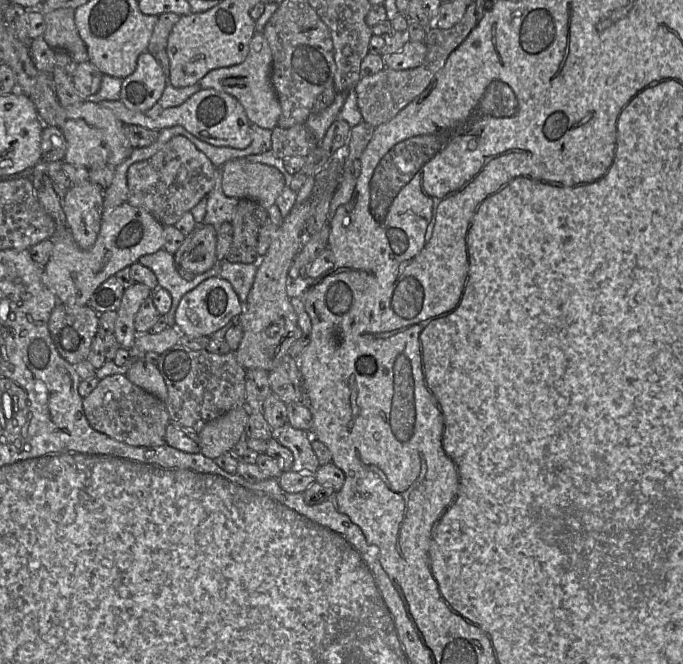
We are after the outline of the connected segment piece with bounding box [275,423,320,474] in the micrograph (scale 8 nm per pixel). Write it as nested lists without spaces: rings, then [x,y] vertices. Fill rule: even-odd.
[[[287,423],[275,431],[275,439],[292,452],[294,457],[292,471],[315,474],[320,463],[311,445],[310,431],[296,429]]]

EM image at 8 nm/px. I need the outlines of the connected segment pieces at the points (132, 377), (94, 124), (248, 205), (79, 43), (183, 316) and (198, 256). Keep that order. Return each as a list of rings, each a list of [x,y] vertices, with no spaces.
[[[144,355],[132,364],[125,375],[133,384],[165,403],[168,396],[166,383],[158,367],[147,362]]]
[[[91,99],[65,107],[65,120],[63,126],[59,128],[67,143],[64,161],[82,165],[87,169],[117,167],[134,150],[124,133],[124,125],[125,123],[118,119],[112,110]]]
[[[241,198],[231,221],[233,240],[226,254],[232,263],[258,264],[258,237],[261,228],[270,220],[268,209],[250,198]]]
[[[59,8],[43,13],[46,29],[42,37],[54,50],[66,51],[78,64],[88,62],[89,56],[75,24],[75,9]]]
[[[220,276],[210,277],[181,298],[175,322],[181,335],[211,336],[242,312],[242,302],[229,281]]]
[[[196,223],[180,267],[199,275],[209,270],[217,259],[217,230],[210,224]]]

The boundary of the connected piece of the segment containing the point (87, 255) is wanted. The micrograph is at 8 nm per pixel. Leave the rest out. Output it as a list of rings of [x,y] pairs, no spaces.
[[[103,202],[103,219],[100,232],[96,242],[90,249],[80,248],[69,228],[58,229],[51,240],[53,250],[48,263],[43,267],[43,283],[57,296],[58,302],[71,306],[85,306],[88,305],[94,291],[110,276],[139,261],[141,256],[155,253],[164,248],[165,234],[164,226],[146,210],[125,202],[117,206],[113,211],[106,211]]]

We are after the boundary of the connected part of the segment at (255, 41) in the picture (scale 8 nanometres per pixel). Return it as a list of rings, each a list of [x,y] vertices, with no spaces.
[[[257,32],[250,41],[248,55],[242,63],[213,69],[198,84],[202,89],[215,89],[232,95],[244,107],[250,122],[273,130],[278,126],[282,110],[271,81],[272,64],[273,57],[267,39],[263,32]]]

